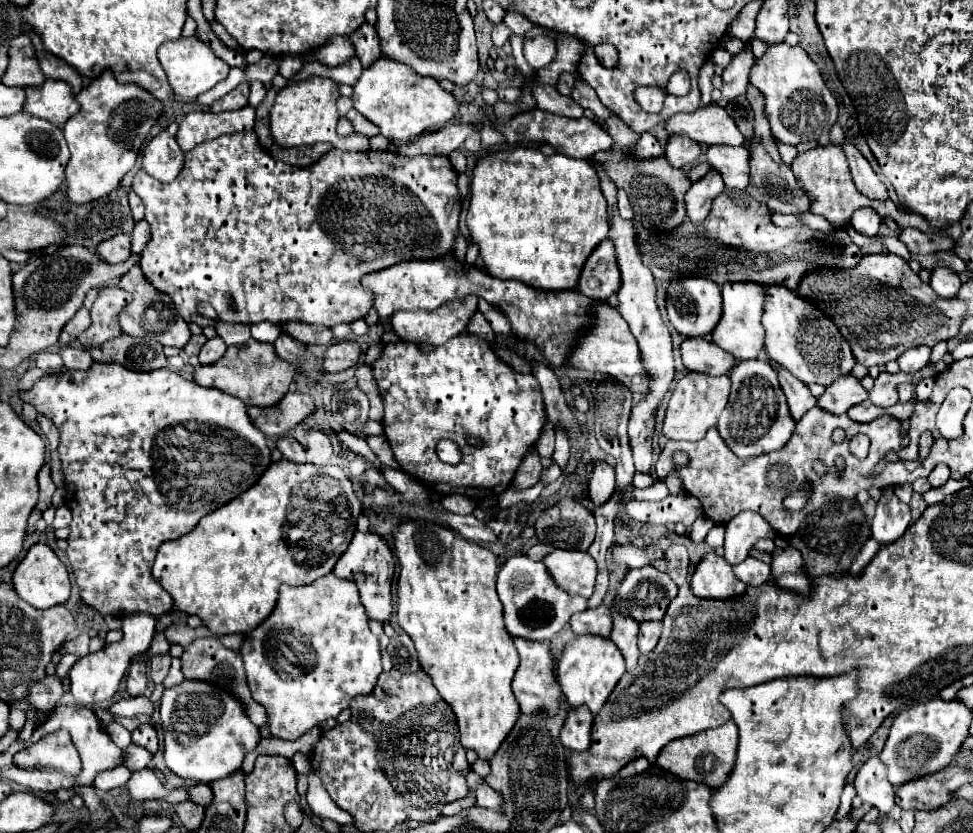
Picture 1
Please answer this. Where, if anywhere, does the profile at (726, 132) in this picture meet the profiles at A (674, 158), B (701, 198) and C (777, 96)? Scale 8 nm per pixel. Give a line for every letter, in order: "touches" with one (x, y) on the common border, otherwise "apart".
A: touches (687, 136)
B: apart
C: apart

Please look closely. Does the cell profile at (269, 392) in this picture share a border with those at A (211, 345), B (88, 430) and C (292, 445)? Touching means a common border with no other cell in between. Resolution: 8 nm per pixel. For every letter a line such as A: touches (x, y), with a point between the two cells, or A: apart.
A: touches (216, 360)
B: touches (221, 391)
C: apart

